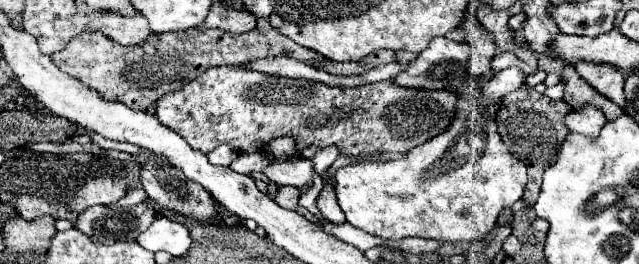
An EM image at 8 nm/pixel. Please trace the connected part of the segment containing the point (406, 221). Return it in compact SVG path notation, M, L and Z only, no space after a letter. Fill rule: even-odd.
M511 66L511 68L507 68L507 70L501 70L501 72L497 72L491 80L487 80L487 82L483 84L480 98L475 97L475 100L459 98L459 100L457 100L457 116L455 116L453 124L449 124L449 130L437 134L433 140L429 140L429 142L425 142L425 144L421 144L421 146L417 146L417 148L411 148L409 152L405 152L403 156L399 156L399 158L395 158L395 160L385 160L385 162L381 162L381 160L359 160L359 162L355 162L355 164L349 164L349 166L339 168L339 170L335 172L335 190L337 190L337 202L339 202L341 210L345 212L347 222L353 224L355 228L365 230L365 232L369 232L369 234L373 234L373 236L379 236L379 238L383 238L383 240L387 240L387 242L399 242L399 240L409 238L409 236L417 236L417 238L425 238L425 240L445 240L445 242L477 242L477 240L483 240L483 238L493 230L493 226L495 226L495 222L497 222L497 216L499 216L505 208L511 208L511 206L523 196L523 192L525 192L525 184L527 184L527 166L525 166L521 160L517 160L517 156L513 156L513 154L505 148L505 144L503 144L503 140L501 140L501 134L497 132L497 104L501 104L501 100L503 100L509 92L521 88L523 84L525 84L525 74L523 74L517 66ZM480 131L481 143L467 142L467 136L469 136L471 132L477 133Z

